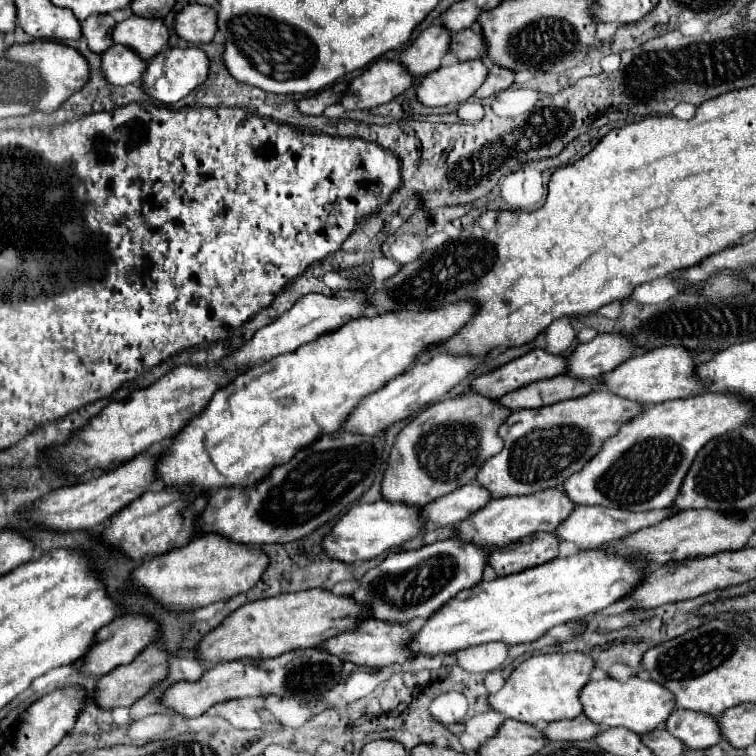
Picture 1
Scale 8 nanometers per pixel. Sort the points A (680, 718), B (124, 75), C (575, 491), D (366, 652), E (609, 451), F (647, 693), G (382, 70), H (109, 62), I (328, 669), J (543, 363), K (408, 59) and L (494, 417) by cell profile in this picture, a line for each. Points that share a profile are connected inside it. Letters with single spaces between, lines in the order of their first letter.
A
B H
C E
D
F
G
I
J
K
L

